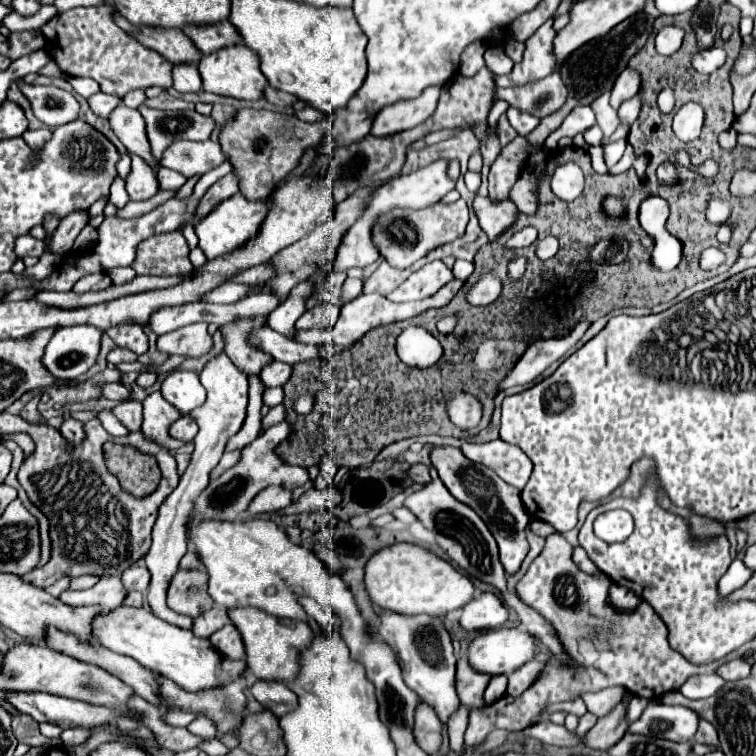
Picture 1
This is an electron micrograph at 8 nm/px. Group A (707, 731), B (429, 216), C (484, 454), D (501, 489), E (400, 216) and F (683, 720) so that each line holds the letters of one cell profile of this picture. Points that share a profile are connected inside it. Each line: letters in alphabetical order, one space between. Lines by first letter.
A
B E
C
D
F

